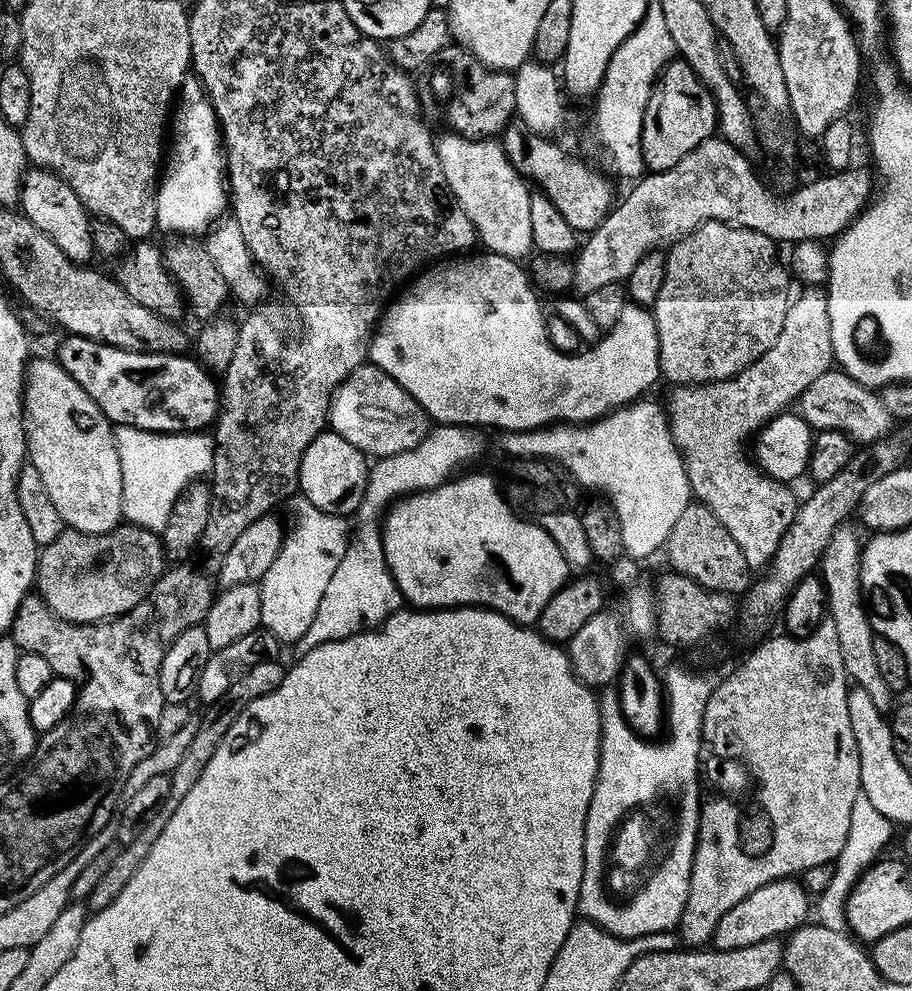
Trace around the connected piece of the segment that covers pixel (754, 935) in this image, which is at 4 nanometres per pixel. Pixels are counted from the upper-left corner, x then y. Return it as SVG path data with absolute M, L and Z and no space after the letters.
M799 879L775 880L754 890L754 894L746 894L746 898L742 898L734 910L722 914L722 922L718 922L712 935L711 947L715 950L734 950L742 946L754 946L754 942L762 942L771 936L780 938L795 932L810 916L808 892L796 880Z

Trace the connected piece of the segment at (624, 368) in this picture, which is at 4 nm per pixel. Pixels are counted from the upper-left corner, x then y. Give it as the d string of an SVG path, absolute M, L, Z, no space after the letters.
M485 251L484 256L472 255L464 254L459 258L448 258L443 262L433 263L427 270L421 271L385 307L373 331L372 344L368 348L368 360L379 366L386 374L390 374L390 378L394 378L394 382L398 382L398 386L402 386L402 390L406 390L406 394L410 394L416 399L422 406L422 410L433 421L442 424L487 426L489 429L491 429L490 427L500 428L499 430L504 432L534 431L538 428L559 425L561 422L565 425L587 425L591 421L599 420L600 417L608 415L617 408L623 408L625 405L641 399L647 393L644 391L655 380L659 381L661 379L660 347L658 346L656 318L645 305L635 302L625 303L618 322L614 322L614 326L607 329L594 346L585 347L583 350L574 353L559 352L554 350L554 346L546 334L546 326L544 325L546 316L545 313L540 313L540 304L536 301L538 292L530 283L529 273L525 269L523 272L516 265L519 263L510 256L499 256L497 252L490 251Z

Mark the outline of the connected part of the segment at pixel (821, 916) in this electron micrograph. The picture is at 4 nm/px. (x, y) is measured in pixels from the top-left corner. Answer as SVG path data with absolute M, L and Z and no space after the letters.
M860 792L857 798L854 798L853 809L850 812L850 827L846 838L846 845L836 856L832 866L834 870L826 888L823 890L818 906L814 908L818 916L817 923L826 926L830 930L841 930L845 923L844 919L844 904L848 900L849 890L857 882L857 878L864 873L865 869L879 859L879 856L886 844L889 842L894 825L891 820L888 820L884 814L880 814L873 805L870 798L866 797L864 792Z

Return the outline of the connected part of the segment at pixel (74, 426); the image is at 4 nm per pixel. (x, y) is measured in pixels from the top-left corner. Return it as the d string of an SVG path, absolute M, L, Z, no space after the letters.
M33 359L24 378L24 439L26 456L38 470L38 478L54 506L61 521L73 532L106 534L114 530L122 520L122 462L116 449L116 433L112 423L105 418L102 410L66 374L64 367L55 359Z

